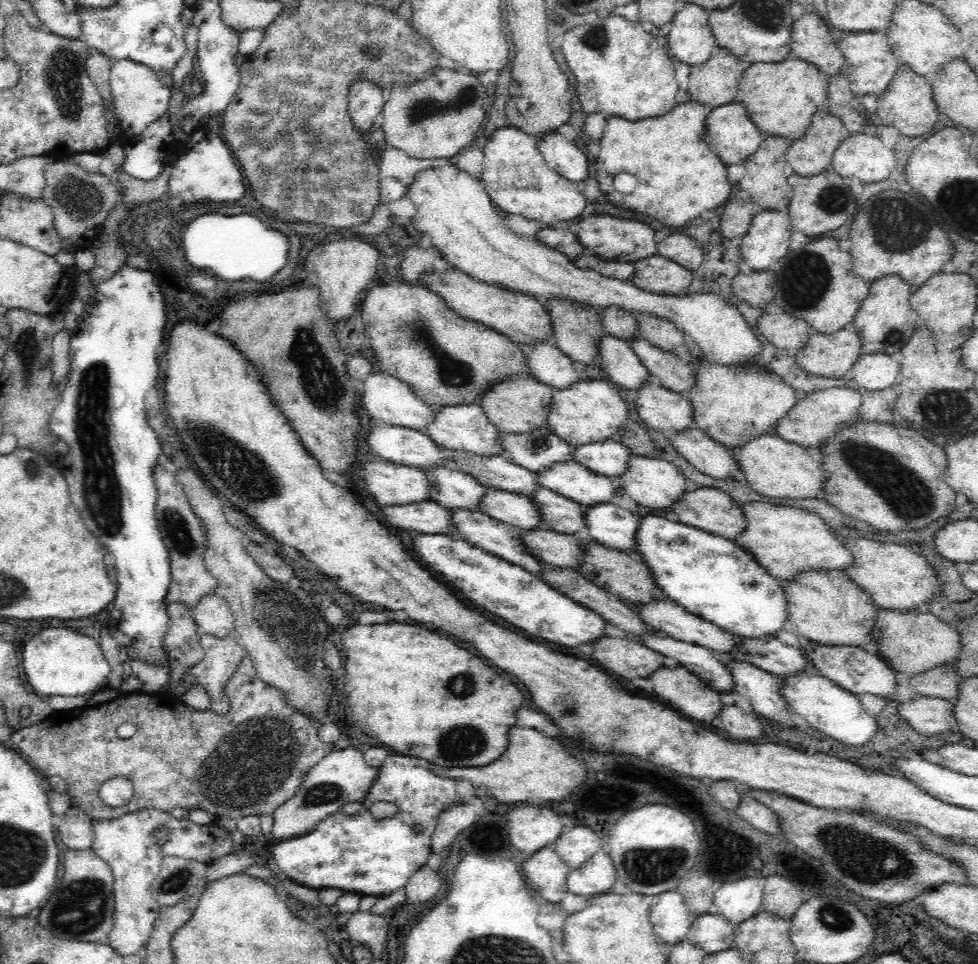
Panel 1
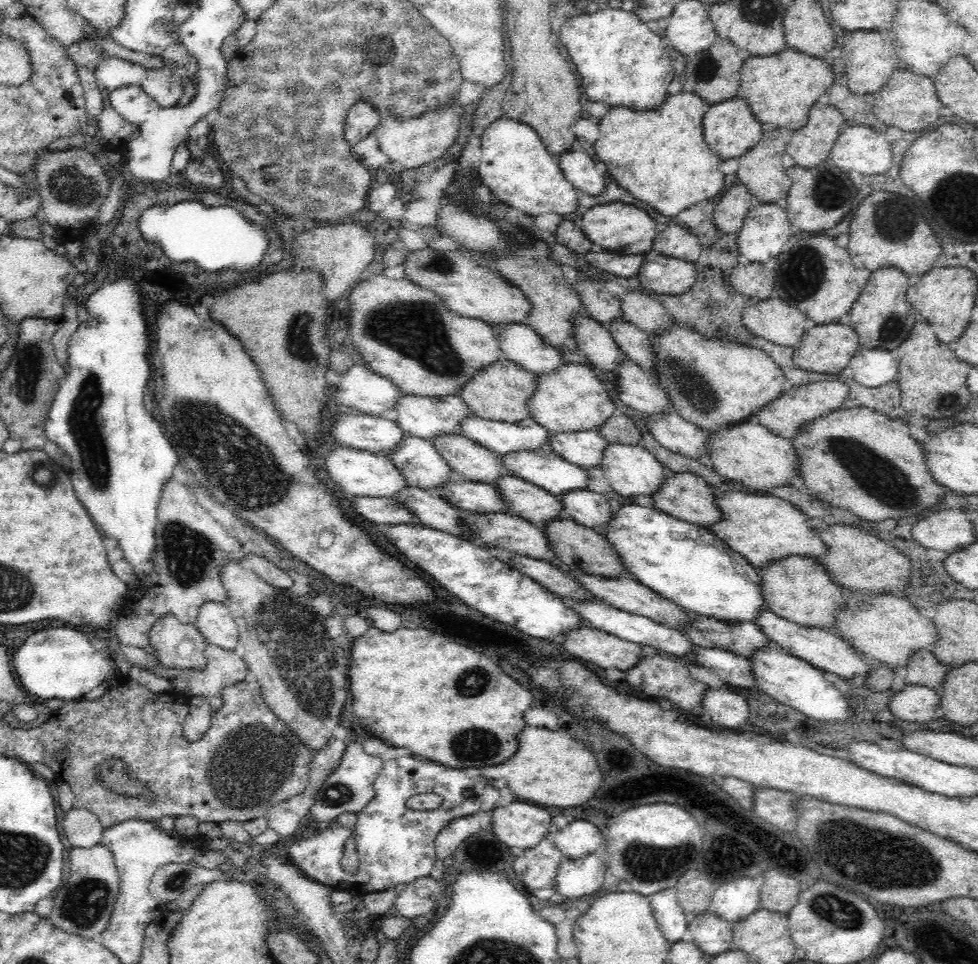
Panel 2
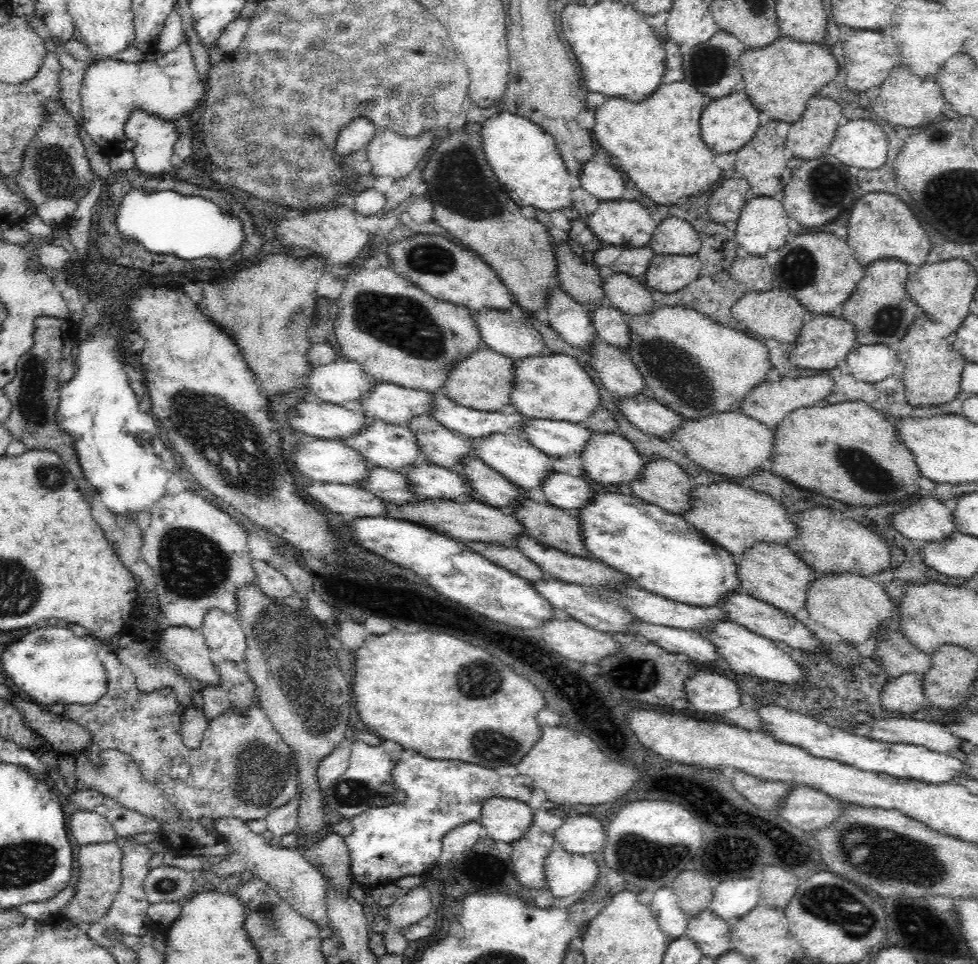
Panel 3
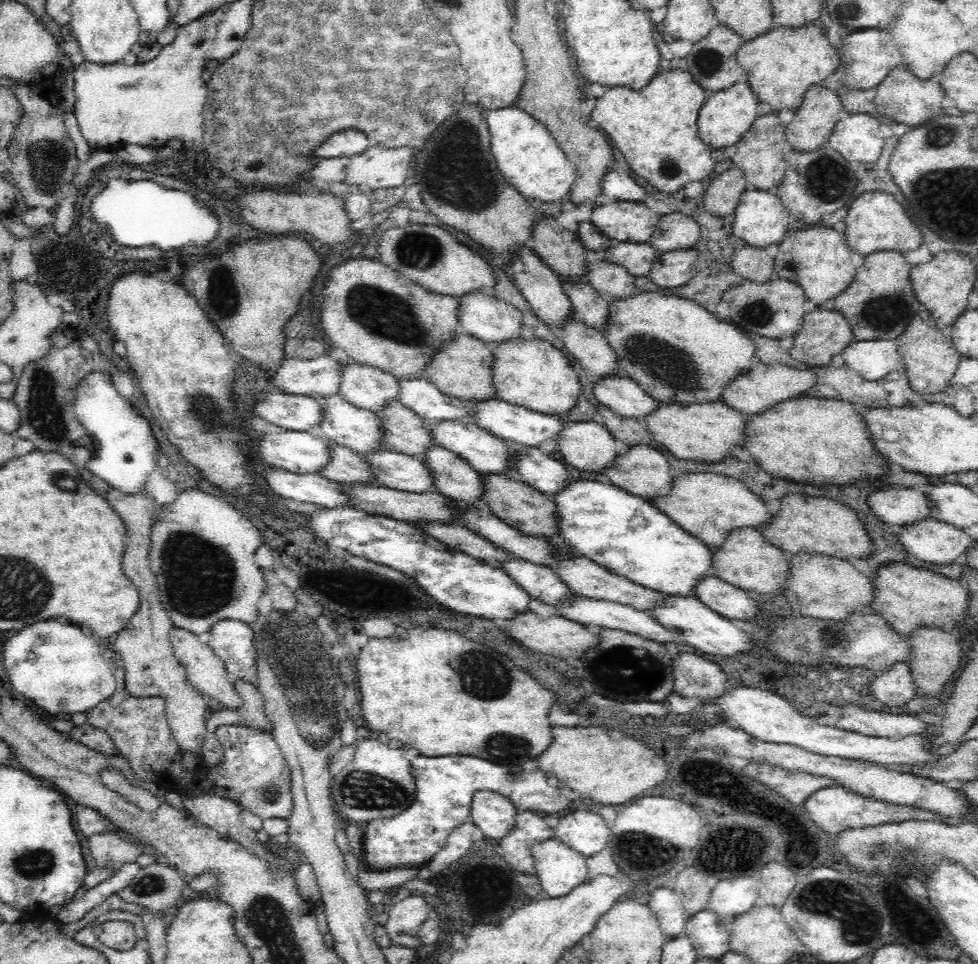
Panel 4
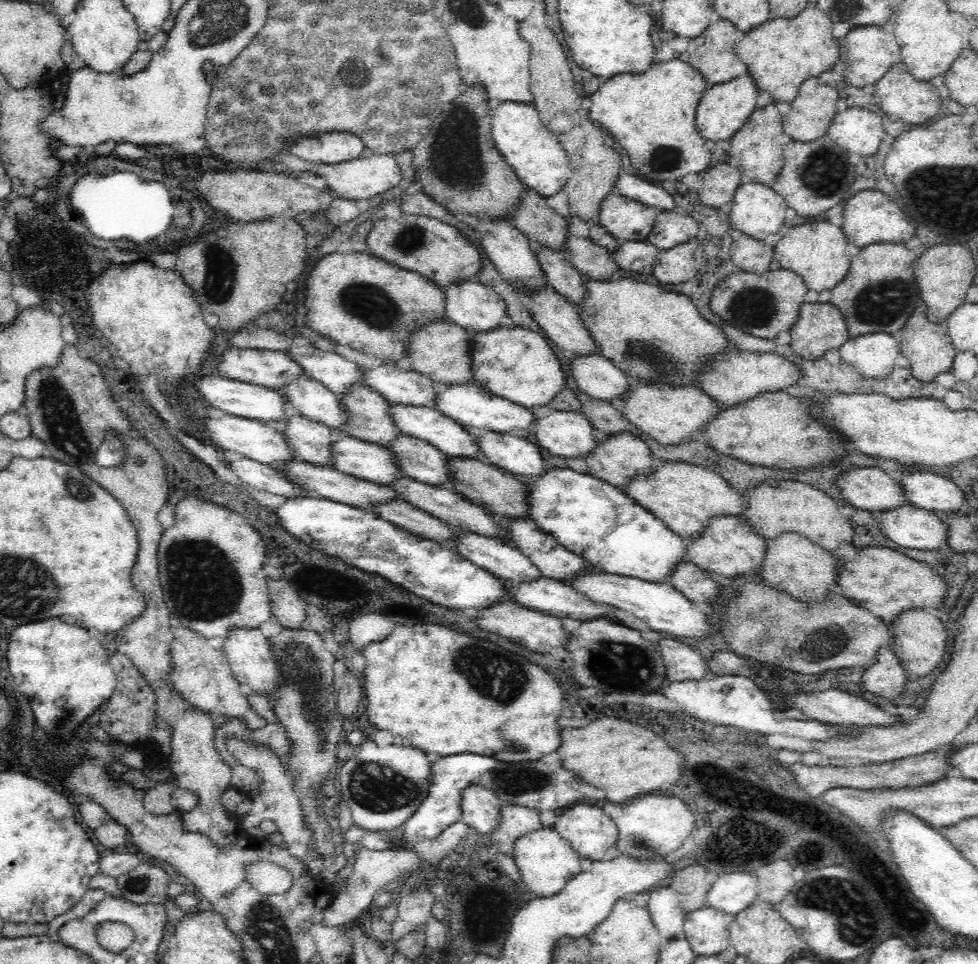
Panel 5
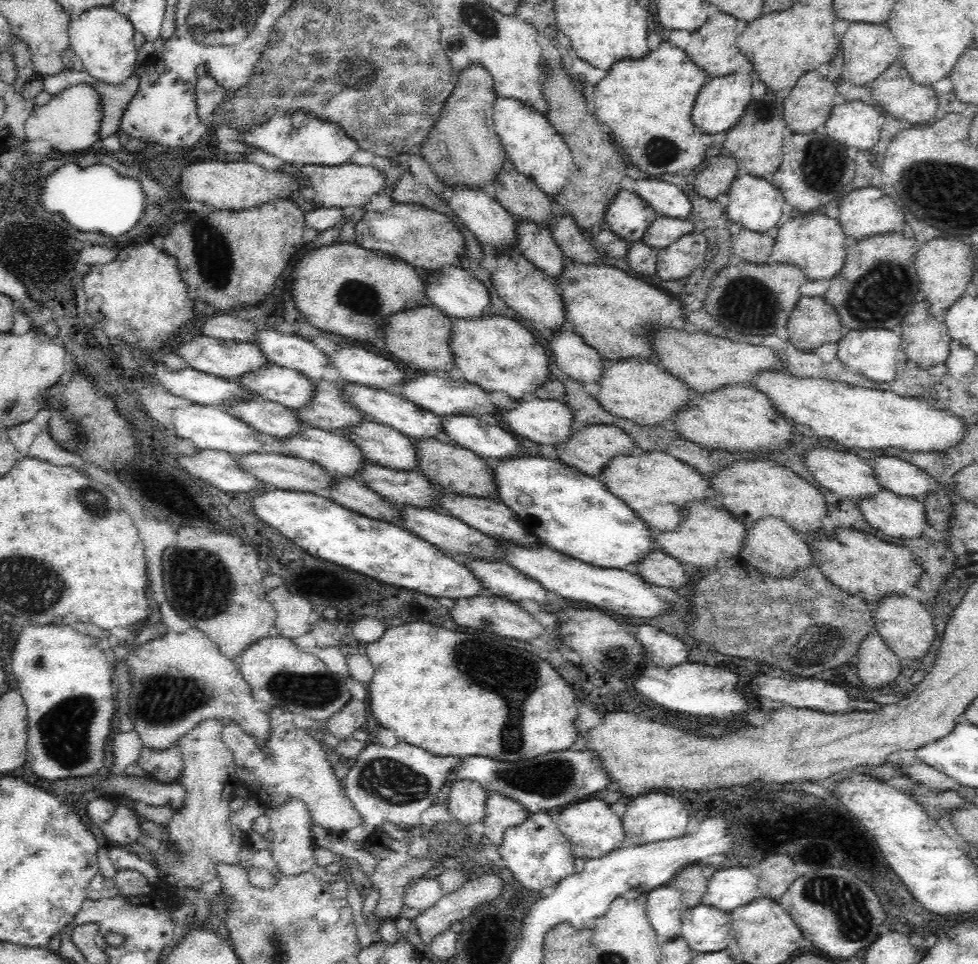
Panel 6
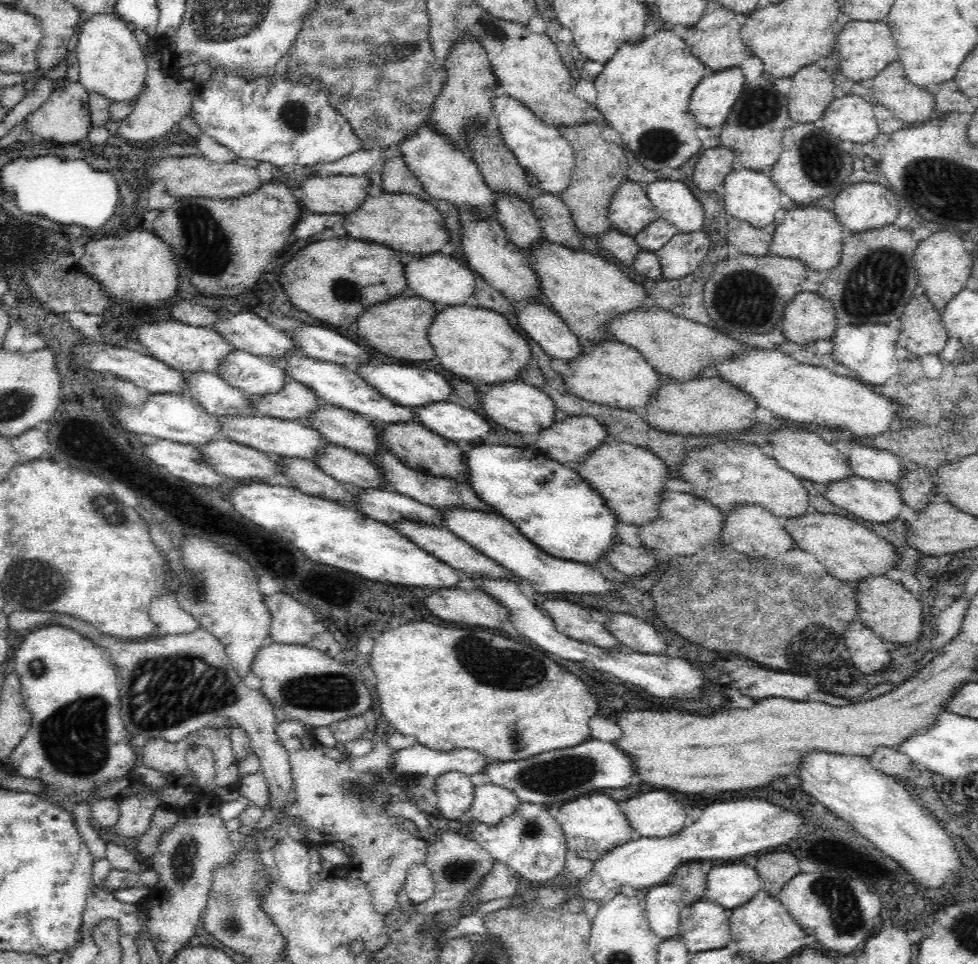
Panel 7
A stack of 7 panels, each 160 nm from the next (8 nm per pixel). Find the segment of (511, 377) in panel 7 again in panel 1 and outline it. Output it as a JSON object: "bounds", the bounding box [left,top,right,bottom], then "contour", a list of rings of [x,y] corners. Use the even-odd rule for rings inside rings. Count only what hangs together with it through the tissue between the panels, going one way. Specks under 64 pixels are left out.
{"bounds":[547,380,630,447],"contour":[[[582,380],[573,385],[572,388],[556,390],[554,393],[547,420],[548,427],[574,447],[612,439],[629,418],[630,408],[627,402],[609,381]]]}

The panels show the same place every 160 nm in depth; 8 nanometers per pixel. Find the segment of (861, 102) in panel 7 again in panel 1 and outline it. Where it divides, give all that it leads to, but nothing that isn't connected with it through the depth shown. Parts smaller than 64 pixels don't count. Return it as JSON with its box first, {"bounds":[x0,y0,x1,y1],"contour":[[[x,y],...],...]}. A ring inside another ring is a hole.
{"bounds":[829,134,895,186],"contour":[[[850,134],[838,145],[829,168],[856,186],[888,178],[895,163],[893,149],[888,149],[879,135]]]}

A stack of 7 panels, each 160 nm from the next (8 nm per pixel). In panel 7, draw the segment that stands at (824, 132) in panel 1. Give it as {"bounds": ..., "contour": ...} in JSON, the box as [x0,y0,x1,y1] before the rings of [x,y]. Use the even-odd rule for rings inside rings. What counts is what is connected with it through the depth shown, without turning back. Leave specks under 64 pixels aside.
{"bounds":[787,65,835,123],"contour":[[[808,65],[801,68],[791,78],[791,89],[787,94],[788,114],[795,123],[814,123],[823,118],[824,111],[828,105],[835,99],[835,84],[833,77],[826,71],[820,70],[816,65]]]}

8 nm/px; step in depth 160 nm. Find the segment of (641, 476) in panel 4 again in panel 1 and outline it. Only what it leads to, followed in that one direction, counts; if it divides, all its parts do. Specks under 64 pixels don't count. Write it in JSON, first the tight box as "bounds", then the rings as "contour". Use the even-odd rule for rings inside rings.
{"bounds":[671,487,748,542],"contour":[[[698,487],[697,490],[684,493],[681,501],[674,503],[671,510],[678,514],[679,522],[710,534],[719,534],[734,542],[748,528],[748,521],[742,512],[741,505],[720,489]]]}

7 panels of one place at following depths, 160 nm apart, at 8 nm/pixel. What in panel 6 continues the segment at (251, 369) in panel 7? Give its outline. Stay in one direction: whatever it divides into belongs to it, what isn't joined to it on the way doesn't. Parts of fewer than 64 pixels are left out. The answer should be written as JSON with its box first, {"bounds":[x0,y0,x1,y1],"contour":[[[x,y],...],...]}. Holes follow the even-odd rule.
{"bounds":[237,363,316,410],"contour":[[[268,363],[261,369],[243,374],[237,380],[252,395],[262,396],[292,410],[309,407],[316,387],[301,372]]]}

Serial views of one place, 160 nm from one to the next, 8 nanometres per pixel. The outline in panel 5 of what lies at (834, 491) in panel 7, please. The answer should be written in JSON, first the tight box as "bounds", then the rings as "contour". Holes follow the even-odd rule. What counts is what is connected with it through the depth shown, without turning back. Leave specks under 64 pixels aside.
{"bounds":[879,503,949,552],"contour":[[[908,503],[896,510],[882,511],[879,529],[898,546],[932,552],[948,544],[949,529],[944,521],[938,514]]]}

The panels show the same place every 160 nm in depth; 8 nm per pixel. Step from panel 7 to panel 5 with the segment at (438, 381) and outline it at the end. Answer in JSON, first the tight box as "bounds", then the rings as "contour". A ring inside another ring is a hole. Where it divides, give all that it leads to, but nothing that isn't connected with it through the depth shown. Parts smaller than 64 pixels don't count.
{"bounds":[434,383,536,434],"contour":[[[477,383],[465,385],[447,387],[442,394],[438,394],[434,408],[464,427],[483,428],[485,431],[492,431],[498,434],[511,434],[514,430],[532,430],[530,427],[534,426],[536,417],[527,407],[499,398],[481,388]]]}

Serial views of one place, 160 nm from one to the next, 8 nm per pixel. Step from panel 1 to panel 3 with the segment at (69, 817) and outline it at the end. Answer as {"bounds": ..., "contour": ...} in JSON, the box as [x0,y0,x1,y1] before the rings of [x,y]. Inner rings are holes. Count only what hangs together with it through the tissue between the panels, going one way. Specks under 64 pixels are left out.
{"bounds":[68,811,117,845],"contour":[[[73,811],[68,828],[79,845],[112,842],[117,836],[106,817],[90,811]]]}

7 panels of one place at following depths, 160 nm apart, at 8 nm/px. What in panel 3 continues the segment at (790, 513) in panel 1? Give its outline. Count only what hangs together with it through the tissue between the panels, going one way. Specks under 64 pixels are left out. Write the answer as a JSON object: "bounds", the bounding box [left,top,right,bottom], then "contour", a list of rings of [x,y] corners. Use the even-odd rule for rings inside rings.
{"bounds":[683,481,801,559],"contour":[[[722,481],[711,486],[698,485],[691,496],[693,505],[683,514],[683,519],[693,524],[708,540],[735,555],[737,559],[756,543],[787,546],[788,541],[801,535],[791,520],[790,512],[769,494],[756,492],[732,481]]]}

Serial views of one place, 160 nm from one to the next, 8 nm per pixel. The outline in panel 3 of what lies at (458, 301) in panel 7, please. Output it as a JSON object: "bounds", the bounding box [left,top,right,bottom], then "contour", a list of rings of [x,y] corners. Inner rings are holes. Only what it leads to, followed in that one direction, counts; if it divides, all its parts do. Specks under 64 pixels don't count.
{"bounds":[471,310,550,361],"contour":[[[478,310],[471,314],[486,348],[515,361],[550,354],[543,336],[528,318],[500,310]]]}

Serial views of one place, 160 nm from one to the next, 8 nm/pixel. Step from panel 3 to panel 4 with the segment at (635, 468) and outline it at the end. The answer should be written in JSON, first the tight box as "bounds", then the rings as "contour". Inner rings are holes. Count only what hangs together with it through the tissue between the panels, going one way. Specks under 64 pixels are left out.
{"bounds":[556,420,620,472],"contour":[[[599,420],[583,423],[566,422],[556,448],[562,456],[563,462],[570,462],[578,470],[586,472],[602,472],[613,465],[613,462],[620,456],[616,449],[613,434]]]}

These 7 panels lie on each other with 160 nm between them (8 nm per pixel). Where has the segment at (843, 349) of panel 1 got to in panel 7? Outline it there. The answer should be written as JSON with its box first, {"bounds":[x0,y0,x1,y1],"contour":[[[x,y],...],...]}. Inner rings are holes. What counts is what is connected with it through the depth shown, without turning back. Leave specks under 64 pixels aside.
{"bounds":[781,291,837,345],"contour":[[[801,291],[788,304],[781,329],[790,342],[813,345],[817,340],[831,340],[837,325],[835,309],[828,300]]]}

